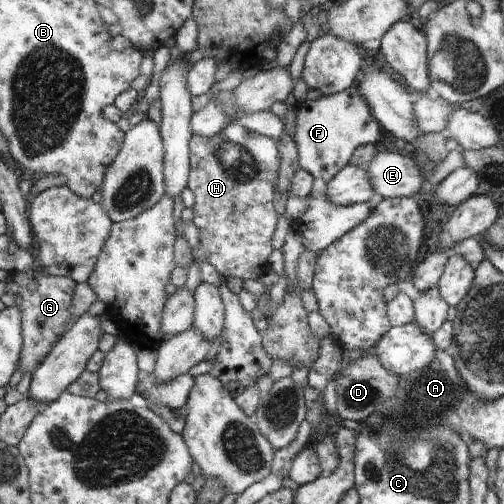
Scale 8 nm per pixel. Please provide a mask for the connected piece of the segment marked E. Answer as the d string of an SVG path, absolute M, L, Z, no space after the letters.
M388 151L376 152L364 170L378 199L411 198L427 179L409 158Z

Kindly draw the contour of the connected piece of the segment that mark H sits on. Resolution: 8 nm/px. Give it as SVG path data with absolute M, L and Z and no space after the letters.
M231 122L230 124L227 124L221 132L215 134L215 136L211 136L211 138L205 138L205 136L197 136L197 134L194 134L193 141L190 144L193 149L190 151L191 172L188 188L194 194L194 204L192 206L194 215L192 221L195 224L195 228L197 228L197 234L199 234L198 244L201 244L201 248L205 250L205 256L207 256L207 258L205 258L205 260L207 260L206 268L213 275L221 276L222 278L238 277L242 280L255 280L268 270L267 256L269 256L269 253L272 250L271 236L275 230L275 223L278 219L278 216L273 209L273 191L275 190L275 178L277 178L278 166L280 163L276 141L267 138L267 136L255 134L255 132L247 130L246 127L241 126L239 123Z

